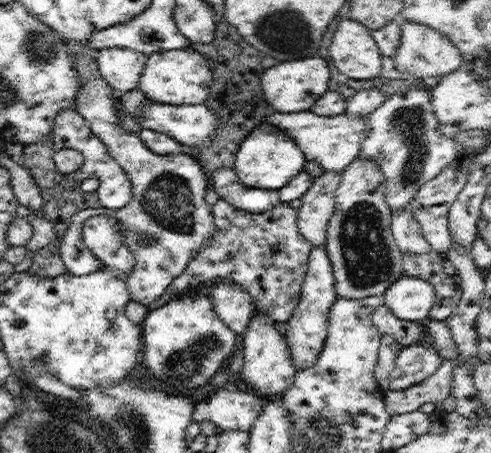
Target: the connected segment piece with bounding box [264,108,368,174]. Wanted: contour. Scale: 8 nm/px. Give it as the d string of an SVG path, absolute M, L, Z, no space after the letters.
M270 108L268 112L270 114L264 116L266 123L284 130L285 134L294 139L294 143L304 151L306 160L316 161L325 171L338 171L342 174L342 171L360 155L360 145L368 132L366 117L346 112L331 117L320 116L312 110L284 113Z

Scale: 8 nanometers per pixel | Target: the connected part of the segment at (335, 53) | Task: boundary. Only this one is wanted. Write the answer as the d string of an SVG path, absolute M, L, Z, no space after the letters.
M358 21L340 22L330 44L330 54L341 75L357 80L381 76L380 49L371 31Z

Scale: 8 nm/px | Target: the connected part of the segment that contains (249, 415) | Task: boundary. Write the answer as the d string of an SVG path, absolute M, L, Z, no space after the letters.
M221 383L209 399L195 405L193 422L209 420L217 427L249 431L252 423L262 413L263 398L240 385L234 392Z

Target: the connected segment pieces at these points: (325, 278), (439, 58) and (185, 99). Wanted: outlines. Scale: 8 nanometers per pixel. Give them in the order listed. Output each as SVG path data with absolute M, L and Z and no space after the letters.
M314 245L309 254L306 276L300 290L300 302L298 302L296 310L292 312L292 318L287 322L288 332L285 334L297 372L313 368L323 352L330 322L328 320L330 307L338 297L334 291L335 282L325 246Z
M401 20L401 39L393 59L398 71L423 80L427 76L442 76L458 70L464 57L456 44L440 31L414 21Z
M187 47L158 51L147 57L138 89L151 101L169 105L199 105L212 89L212 69L203 54Z

